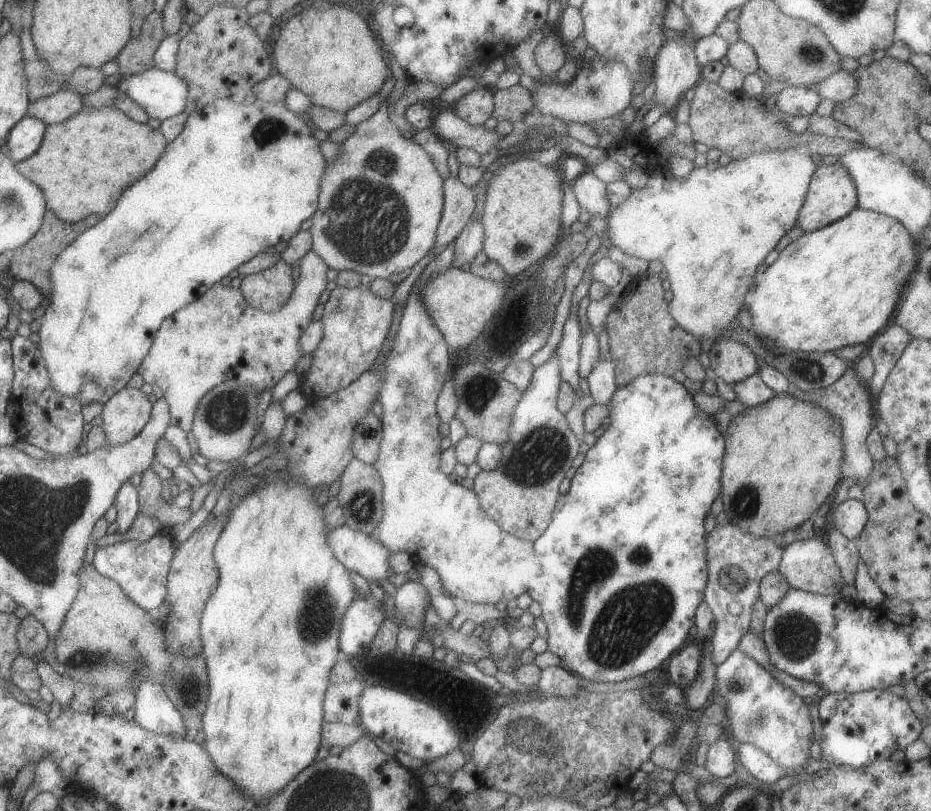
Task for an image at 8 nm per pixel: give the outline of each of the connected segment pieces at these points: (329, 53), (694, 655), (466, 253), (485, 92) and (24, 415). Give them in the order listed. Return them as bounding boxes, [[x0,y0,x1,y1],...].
[[270,4,390,113],[667,641,701,690],[450,219,483,269],[454,86,494,125],[10,335,83,458]]

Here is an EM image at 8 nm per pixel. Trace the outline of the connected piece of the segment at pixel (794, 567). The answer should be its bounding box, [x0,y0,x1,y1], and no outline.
[777,537,844,596]

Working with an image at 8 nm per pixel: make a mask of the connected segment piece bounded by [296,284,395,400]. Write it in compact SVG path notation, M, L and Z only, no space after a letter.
M367 285L330 290L320 317L321 339L310 354L308 370L298 375L296 388L306 400L320 399L345 388L373 365L393 322L393 310L390 299L379 298Z

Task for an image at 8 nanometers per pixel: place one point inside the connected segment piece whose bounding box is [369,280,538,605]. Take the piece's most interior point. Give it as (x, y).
(440, 524)

